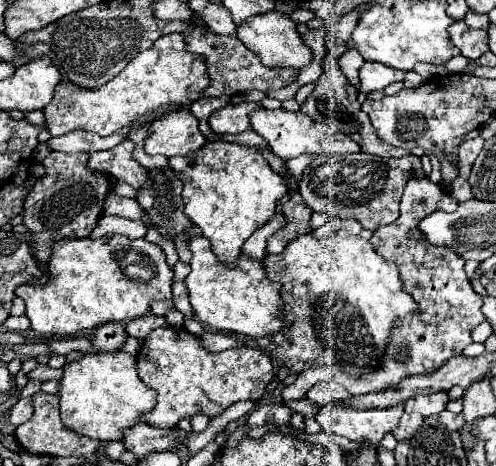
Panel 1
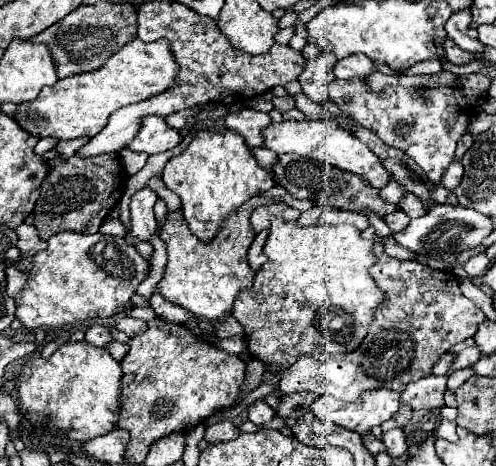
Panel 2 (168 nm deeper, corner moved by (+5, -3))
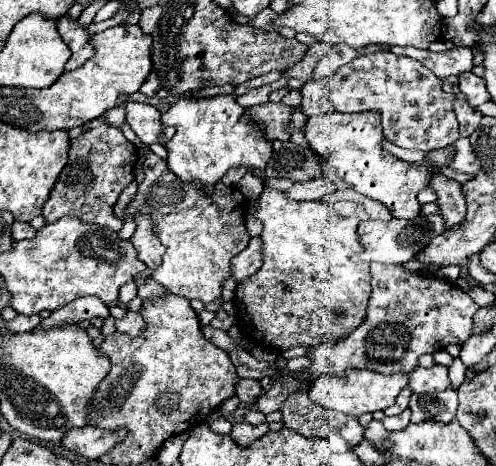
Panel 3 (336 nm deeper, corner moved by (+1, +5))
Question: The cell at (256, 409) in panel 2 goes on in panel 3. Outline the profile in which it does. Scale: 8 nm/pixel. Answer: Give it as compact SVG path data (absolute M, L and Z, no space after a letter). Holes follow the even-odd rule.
M239 380L237 382L237 398L243 402L243 404L253 404L253 400L257 400L257 396L261 396L261 386L257 380Z

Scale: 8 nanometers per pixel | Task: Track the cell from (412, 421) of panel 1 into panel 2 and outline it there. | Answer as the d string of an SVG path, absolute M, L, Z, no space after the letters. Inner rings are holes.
M407 404L399 406L399 412L393 416L393 420L387 420L381 424L381 430L391 430L391 428L403 428L411 420L411 408Z

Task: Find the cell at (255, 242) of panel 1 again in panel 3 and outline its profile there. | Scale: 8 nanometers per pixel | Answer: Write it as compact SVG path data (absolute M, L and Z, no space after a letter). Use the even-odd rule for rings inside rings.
M317 178L317 180L307 180L307 182L297 182L293 184L285 196L297 202L311 202L311 200L321 200L323 196L335 192L335 186L329 178Z

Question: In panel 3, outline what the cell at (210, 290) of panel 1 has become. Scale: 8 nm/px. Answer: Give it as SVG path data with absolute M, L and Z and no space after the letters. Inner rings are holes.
M149 152L145 158L145 180L139 184L137 196L127 208L127 214L145 212L157 224L157 236L165 250L165 266L153 272L153 280L167 288L167 292L199 298L211 304L221 298L221 286L231 278L231 258L243 252L249 244L245 228L245 198L239 188L219 182L213 196L197 190L195 182L181 182L157 154Z

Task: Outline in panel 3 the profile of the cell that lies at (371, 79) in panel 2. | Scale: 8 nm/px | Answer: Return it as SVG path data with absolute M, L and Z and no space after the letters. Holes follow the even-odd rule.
M395 46L389 48L393 54L407 56L413 60L419 60L423 66L427 66L435 76L447 78L447 76L459 76L461 72L467 72L473 68L473 52L467 46L455 46L445 52L429 52L429 50L419 50L413 46Z

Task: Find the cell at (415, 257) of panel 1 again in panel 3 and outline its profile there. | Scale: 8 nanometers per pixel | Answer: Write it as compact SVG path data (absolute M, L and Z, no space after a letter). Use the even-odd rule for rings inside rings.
M371 264L371 298L367 306L367 318L345 340L323 342L305 354L311 360L307 368L311 378L319 376L345 376L349 368L373 370L379 374L409 374L419 366L421 354L433 354L447 344L463 344L473 334L473 316L477 304L457 284L405 270L405 264L387 266Z

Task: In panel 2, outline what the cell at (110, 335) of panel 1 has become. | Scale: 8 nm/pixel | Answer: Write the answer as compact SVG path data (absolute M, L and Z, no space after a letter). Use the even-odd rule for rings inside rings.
M89 326L87 332L85 332L85 340L89 340L89 344L93 346L99 346L99 348L105 348L113 338L111 338L111 332L107 326Z

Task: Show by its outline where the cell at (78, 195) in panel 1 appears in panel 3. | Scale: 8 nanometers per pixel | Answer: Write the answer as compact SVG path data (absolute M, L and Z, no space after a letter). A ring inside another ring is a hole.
M103 118L91 120L85 126L69 130L69 162L65 164L59 180L55 182L47 202L43 204L43 218L47 224L71 214L85 222L103 224L115 232L121 230L123 222L113 216L113 206L123 192L135 180L135 146L115 126L103 122Z

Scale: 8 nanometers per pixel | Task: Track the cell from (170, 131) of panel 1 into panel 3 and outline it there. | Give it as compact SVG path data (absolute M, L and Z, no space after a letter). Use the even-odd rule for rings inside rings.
M127 102L127 124L145 146L153 142L167 144L167 140L175 134L175 128L165 126L161 122L161 112L151 104Z

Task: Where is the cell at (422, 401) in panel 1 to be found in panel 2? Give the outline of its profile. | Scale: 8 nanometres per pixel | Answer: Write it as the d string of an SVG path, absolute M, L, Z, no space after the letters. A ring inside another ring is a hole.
M425 376L417 382L409 382L401 394L401 402L409 404L413 410L421 408L441 408L443 392L447 388L447 376Z

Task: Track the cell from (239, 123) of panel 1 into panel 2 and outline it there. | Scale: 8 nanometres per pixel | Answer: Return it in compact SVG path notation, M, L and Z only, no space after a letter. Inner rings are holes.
M243 108L227 116L227 126L237 134L245 136L245 142L251 148L263 148L263 128L267 128L269 124L271 116L267 112L259 112L253 108Z

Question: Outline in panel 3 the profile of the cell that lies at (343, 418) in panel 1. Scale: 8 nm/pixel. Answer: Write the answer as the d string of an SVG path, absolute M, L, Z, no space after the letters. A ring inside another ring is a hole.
M349 370L345 372L345 376L321 376L317 380L313 380L311 390L309 390L309 398L325 408L333 408L337 412L343 414L351 414L355 418L359 418L361 414L367 412L377 412L377 410L385 410L389 406L395 404L397 394L407 386L407 376L405 374L377 374L371 370Z

